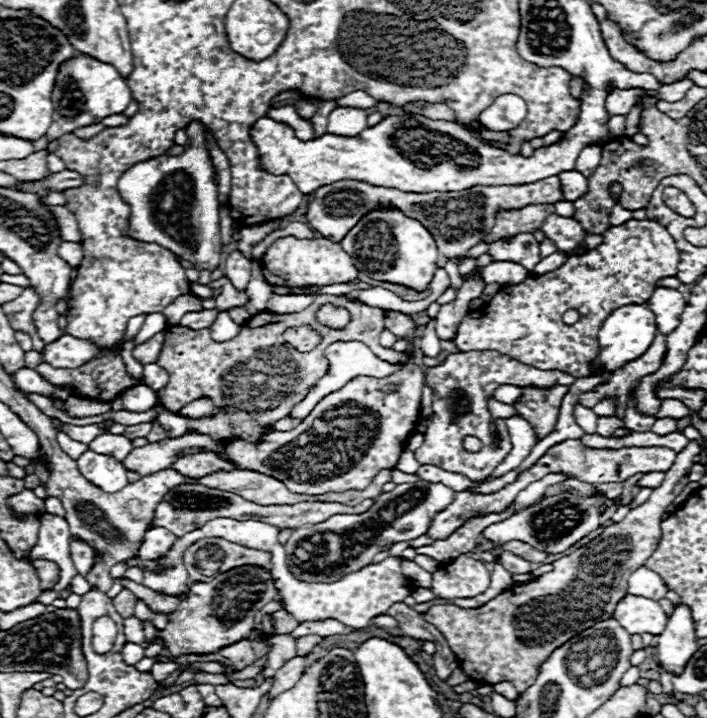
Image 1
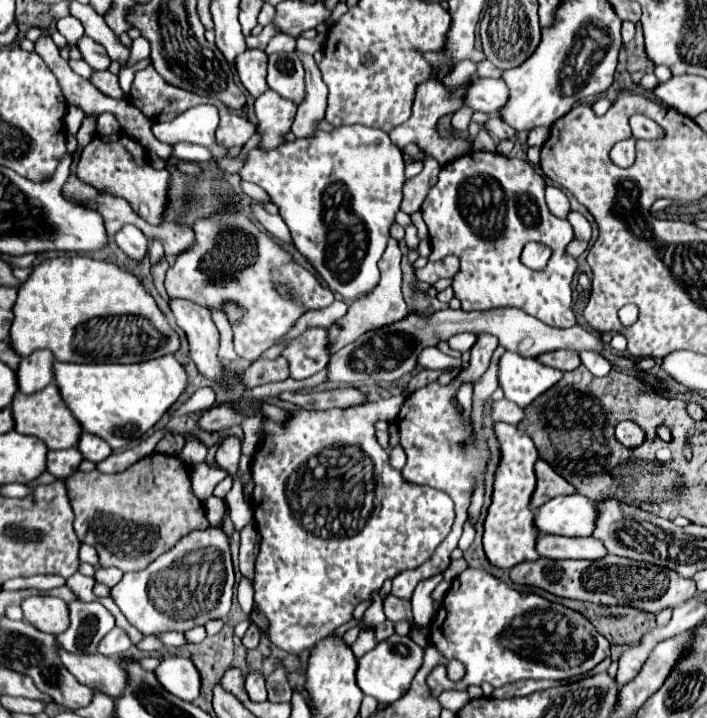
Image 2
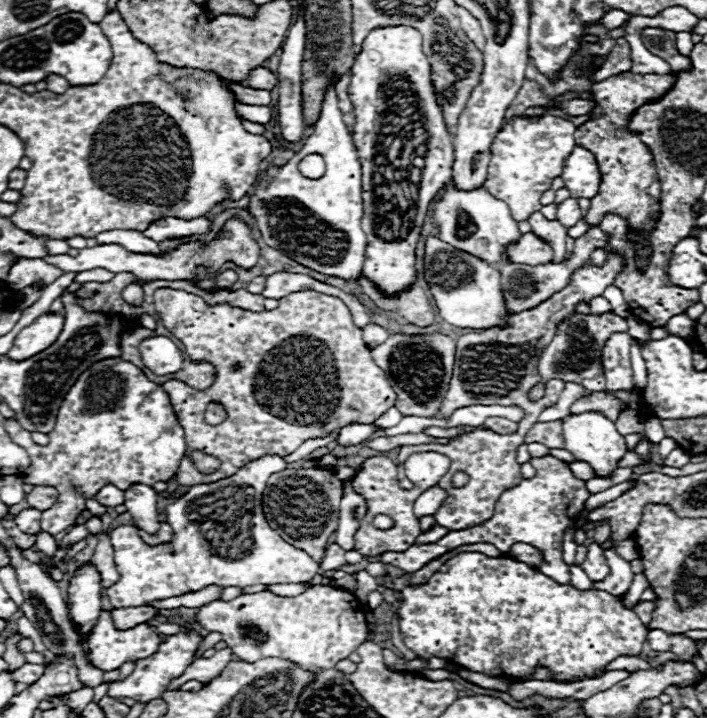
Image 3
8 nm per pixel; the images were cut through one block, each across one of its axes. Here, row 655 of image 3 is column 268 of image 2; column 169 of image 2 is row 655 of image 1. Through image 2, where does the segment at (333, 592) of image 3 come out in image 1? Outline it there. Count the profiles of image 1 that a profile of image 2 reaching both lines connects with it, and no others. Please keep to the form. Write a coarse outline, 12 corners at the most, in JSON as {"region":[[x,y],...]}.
{"region":[[278,634],[268,648],[264,678],[274,676],[294,654],[296,640]]}

